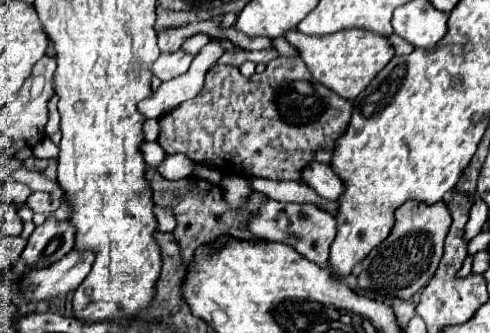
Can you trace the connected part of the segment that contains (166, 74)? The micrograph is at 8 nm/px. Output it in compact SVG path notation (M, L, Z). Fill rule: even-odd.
M175 51L175 53L161 53L159 59L153 63L151 73L159 77L161 81L169 81L173 77L179 77L185 73L191 65L191 55L185 51Z

